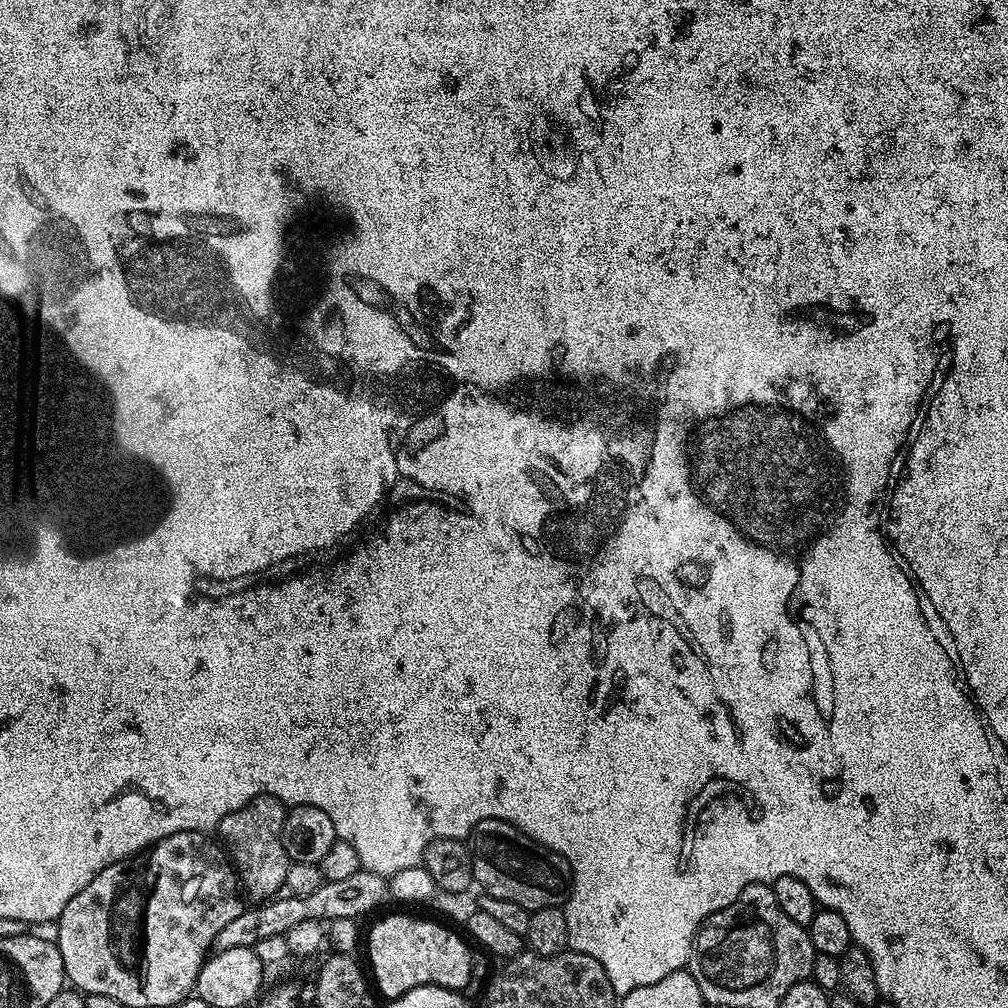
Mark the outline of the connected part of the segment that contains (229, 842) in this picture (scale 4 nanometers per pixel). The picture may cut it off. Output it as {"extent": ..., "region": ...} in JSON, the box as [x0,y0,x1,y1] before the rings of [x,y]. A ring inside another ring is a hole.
{"extent":[218,796,290,902],"region":[[[259,796],[234,810],[234,814],[226,814],[226,818],[222,818],[218,829],[219,839],[240,877],[243,891],[249,897],[252,895],[253,901],[267,902],[285,891],[290,863],[284,845],[284,820],[287,816],[288,808],[279,798]]]}

